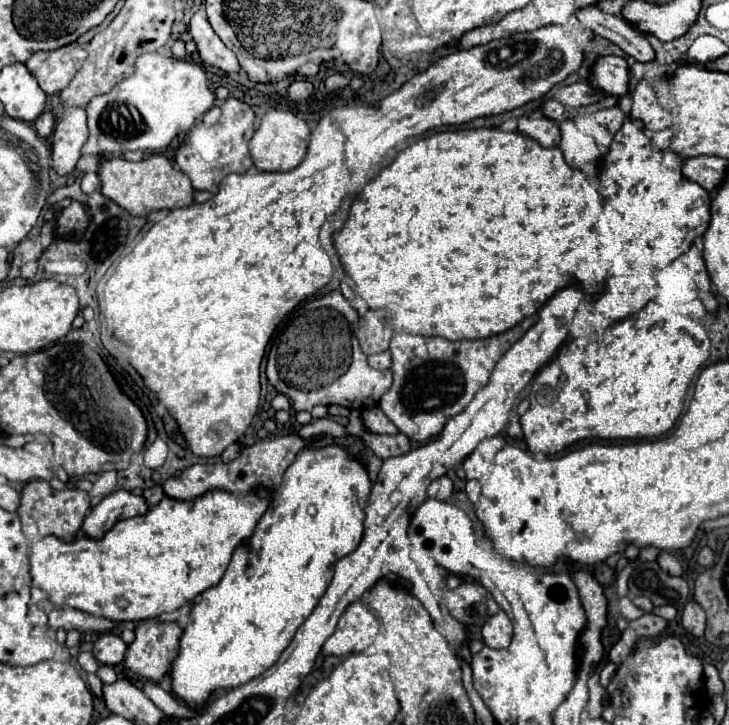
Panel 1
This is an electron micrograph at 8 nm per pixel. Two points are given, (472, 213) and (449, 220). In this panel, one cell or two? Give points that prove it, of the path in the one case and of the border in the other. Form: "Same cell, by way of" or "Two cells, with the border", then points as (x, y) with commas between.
Same cell, by way of (460, 216)

